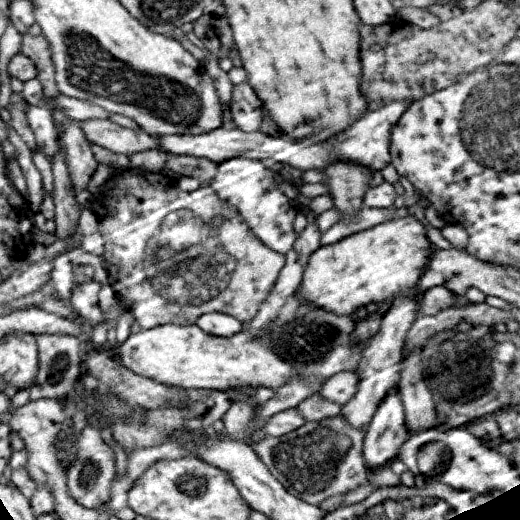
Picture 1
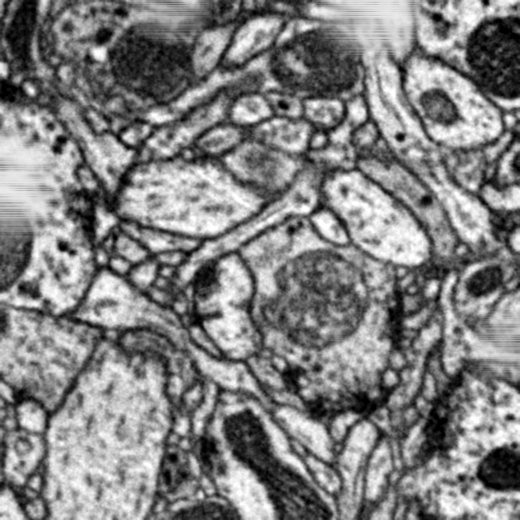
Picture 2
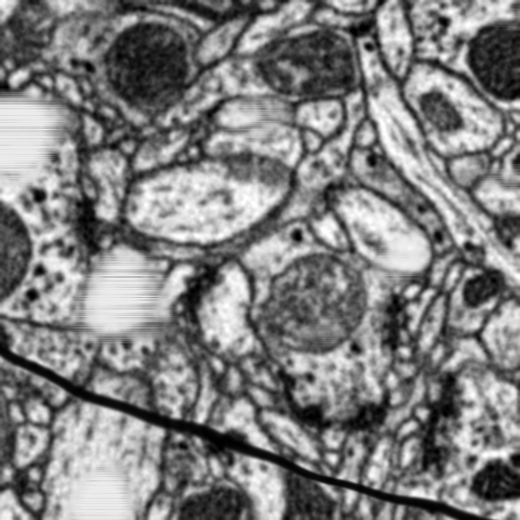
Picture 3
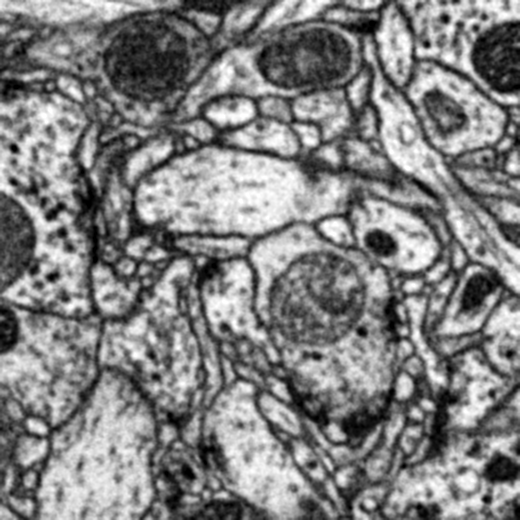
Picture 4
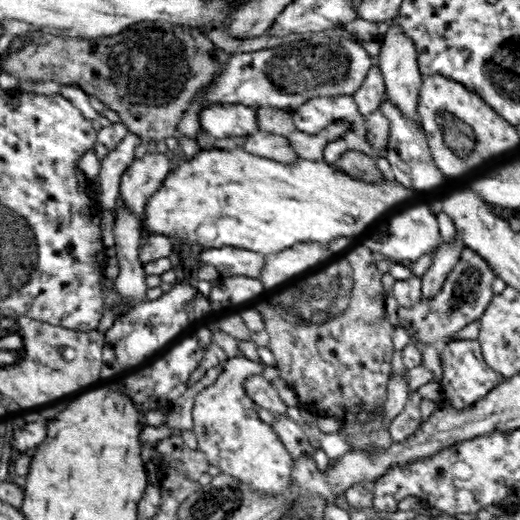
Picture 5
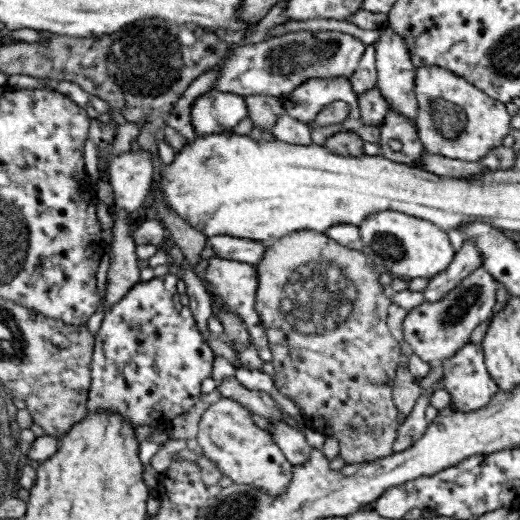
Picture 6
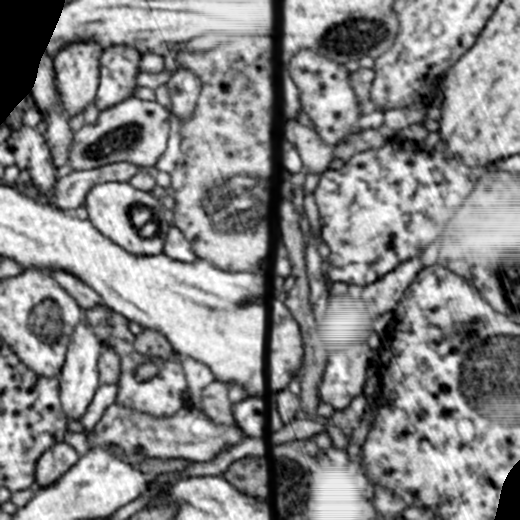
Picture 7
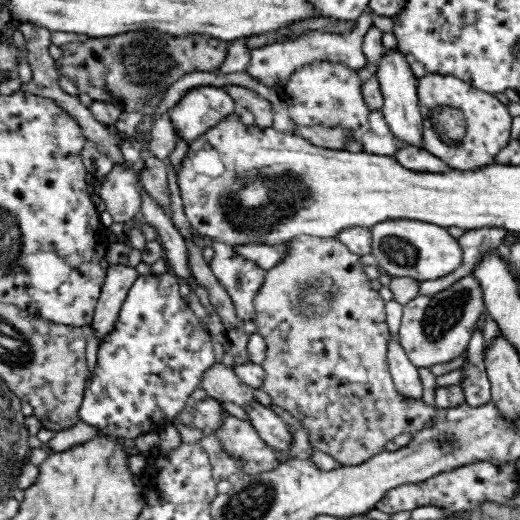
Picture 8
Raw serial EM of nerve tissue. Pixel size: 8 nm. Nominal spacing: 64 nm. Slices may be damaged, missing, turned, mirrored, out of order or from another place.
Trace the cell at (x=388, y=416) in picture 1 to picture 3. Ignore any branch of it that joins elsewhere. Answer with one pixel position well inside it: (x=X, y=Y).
(x=265, y=27)

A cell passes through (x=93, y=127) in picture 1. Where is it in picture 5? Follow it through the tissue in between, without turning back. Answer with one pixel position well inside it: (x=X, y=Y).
(x=260, y=391)

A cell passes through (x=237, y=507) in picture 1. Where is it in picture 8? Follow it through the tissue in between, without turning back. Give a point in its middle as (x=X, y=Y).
(x=465, y=127)

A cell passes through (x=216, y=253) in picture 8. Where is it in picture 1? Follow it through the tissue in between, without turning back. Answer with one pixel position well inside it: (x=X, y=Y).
(x=269, y=203)

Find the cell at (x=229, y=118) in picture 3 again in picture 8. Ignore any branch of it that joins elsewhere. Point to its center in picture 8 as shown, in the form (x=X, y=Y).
(x=202, y=107)

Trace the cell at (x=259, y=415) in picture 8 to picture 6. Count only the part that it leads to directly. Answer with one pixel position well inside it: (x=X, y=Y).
(x=293, y=444)

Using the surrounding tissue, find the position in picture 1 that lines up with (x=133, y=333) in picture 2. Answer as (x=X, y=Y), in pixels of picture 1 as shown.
(x=329, y=131)

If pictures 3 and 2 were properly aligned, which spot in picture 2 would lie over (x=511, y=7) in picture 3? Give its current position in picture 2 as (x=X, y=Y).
(x=512, y=5)

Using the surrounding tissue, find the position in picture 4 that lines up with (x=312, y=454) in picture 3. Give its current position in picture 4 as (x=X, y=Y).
(x=316, y=445)

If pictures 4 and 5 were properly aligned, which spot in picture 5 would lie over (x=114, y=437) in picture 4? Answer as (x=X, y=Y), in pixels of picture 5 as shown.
(x=107, y=423)

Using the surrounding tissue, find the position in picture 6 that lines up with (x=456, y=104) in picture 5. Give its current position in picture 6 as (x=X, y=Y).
(x=448, y=89)

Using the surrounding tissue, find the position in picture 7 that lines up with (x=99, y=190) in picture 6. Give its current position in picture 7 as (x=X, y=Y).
(x=371, y=384)

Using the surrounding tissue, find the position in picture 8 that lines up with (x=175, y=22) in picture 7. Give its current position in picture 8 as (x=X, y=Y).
(x=440, y=445)

